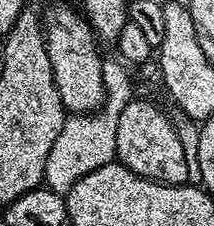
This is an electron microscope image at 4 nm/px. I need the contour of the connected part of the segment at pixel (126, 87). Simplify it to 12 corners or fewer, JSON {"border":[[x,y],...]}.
{"border":[[101,62],[94,113],[66,117],[43,182],[65,195],[116,159],[119,114],[134,99],[128,67]]}

